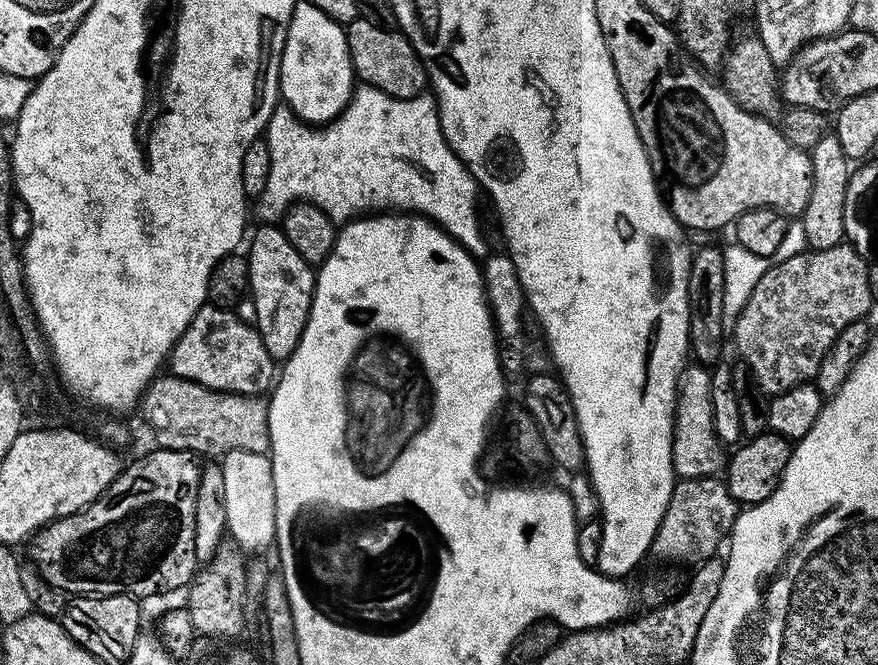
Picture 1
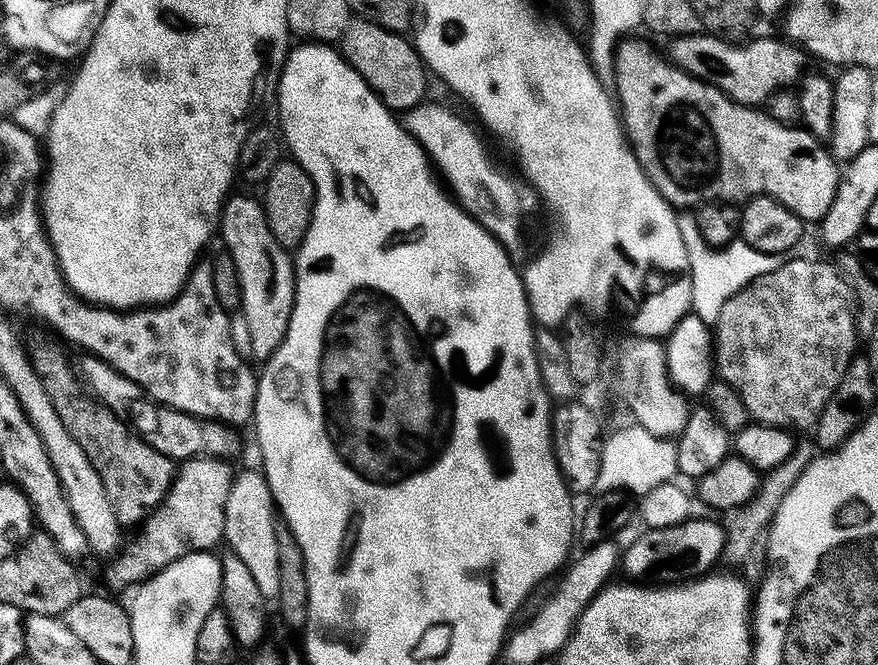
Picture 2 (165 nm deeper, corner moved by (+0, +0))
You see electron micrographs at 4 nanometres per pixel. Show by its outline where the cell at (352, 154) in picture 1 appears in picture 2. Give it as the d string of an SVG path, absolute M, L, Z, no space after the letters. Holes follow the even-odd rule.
M431 102L419 104L417 108L403 113L402 123L405 130L422 146L452 199L506 249L513 261L527 261L530 251L524 241L524 224L520 221L520 196L511 178L503 176L492 165L479 134L456 113Z

